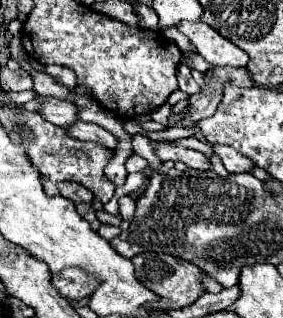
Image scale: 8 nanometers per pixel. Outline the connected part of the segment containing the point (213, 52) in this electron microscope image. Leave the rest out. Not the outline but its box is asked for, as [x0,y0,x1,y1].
[177,21,247,67]

